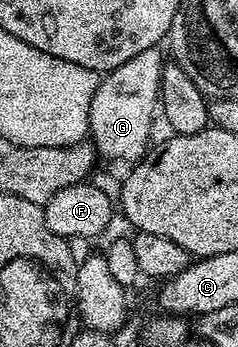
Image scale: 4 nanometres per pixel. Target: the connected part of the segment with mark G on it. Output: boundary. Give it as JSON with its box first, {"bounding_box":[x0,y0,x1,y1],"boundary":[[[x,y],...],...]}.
{"bounding_box":[88,47,161,162],"boundary":[[[156,47],[135,54],[131,62],[123,62],[123,66],[113,69],[98,83],[89,111],[88,135],[102,157],[136,162],[146,155],[149,131],[153,128],[153,112],[155,116],[161,95],[161,51]]]}

